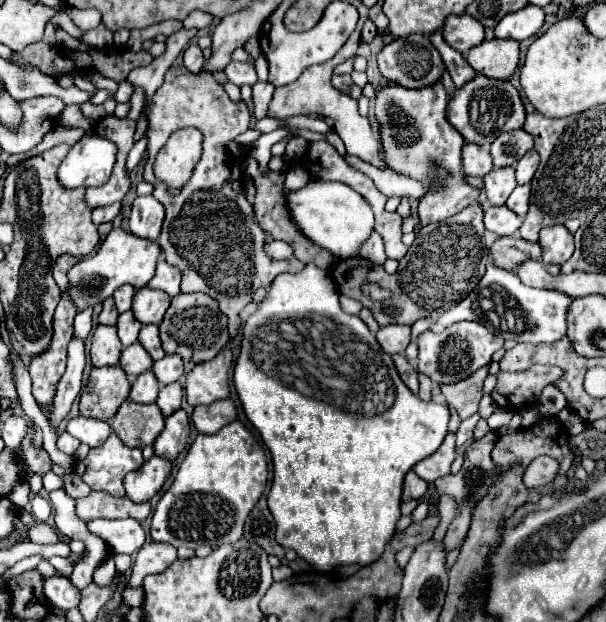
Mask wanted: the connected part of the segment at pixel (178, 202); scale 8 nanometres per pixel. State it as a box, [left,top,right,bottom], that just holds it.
[143,66,305,338]

